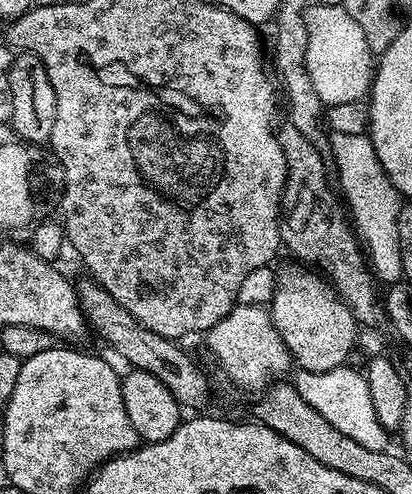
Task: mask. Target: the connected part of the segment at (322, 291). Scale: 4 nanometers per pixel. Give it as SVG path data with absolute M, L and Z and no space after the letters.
M305 266L296 267L287 269L277 280L277 289L273 292L273 308L271 307L273 325L289 345L294 365L298 369L306 372L335 370L348 361L345 359L352 354L353 347L357 344L357 331L359 331L357 319L353 317L353 312L342 302L341 295L324 275Z

